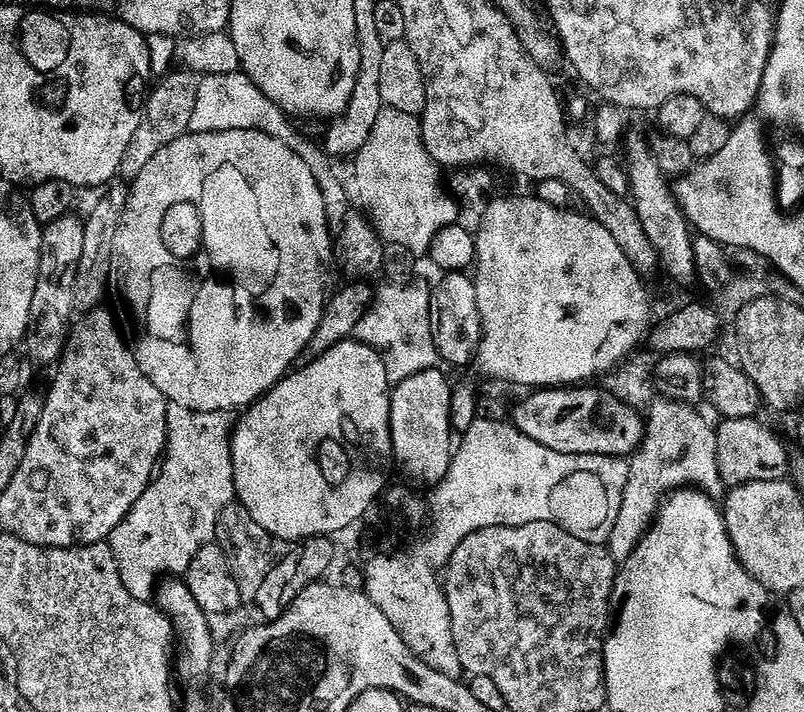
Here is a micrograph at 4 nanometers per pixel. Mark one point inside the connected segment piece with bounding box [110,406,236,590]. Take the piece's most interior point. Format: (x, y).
(176, 516)

